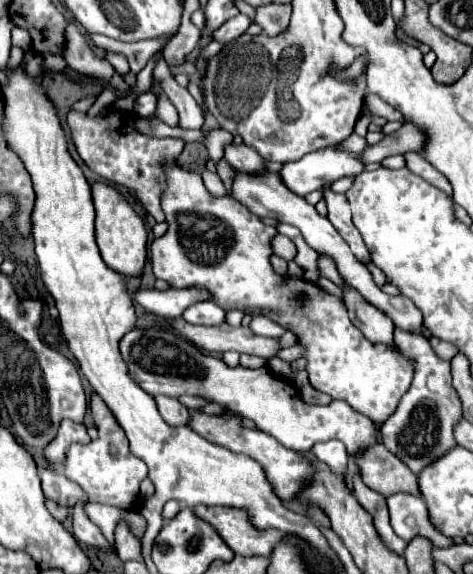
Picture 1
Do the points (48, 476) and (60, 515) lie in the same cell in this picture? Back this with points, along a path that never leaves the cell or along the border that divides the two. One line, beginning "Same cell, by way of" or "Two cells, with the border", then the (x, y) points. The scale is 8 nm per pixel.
Two cells, with the border (46, 498), (52, 499), (55, 503), (58, 503), (63, 507), (68, 507), (71, 510)

